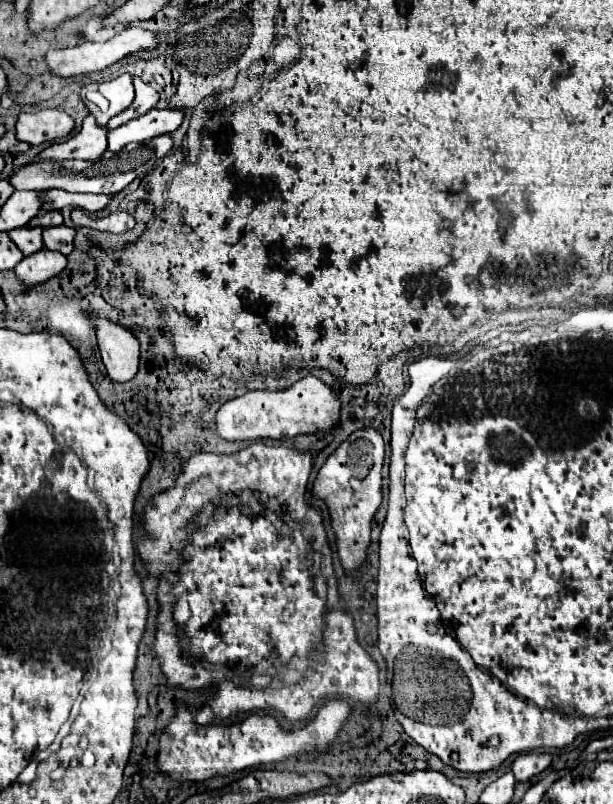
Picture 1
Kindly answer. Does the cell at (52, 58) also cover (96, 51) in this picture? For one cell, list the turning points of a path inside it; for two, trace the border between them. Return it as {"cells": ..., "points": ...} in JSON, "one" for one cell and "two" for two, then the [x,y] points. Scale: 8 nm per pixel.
{"cells":"one","points":[[75,57]]}

